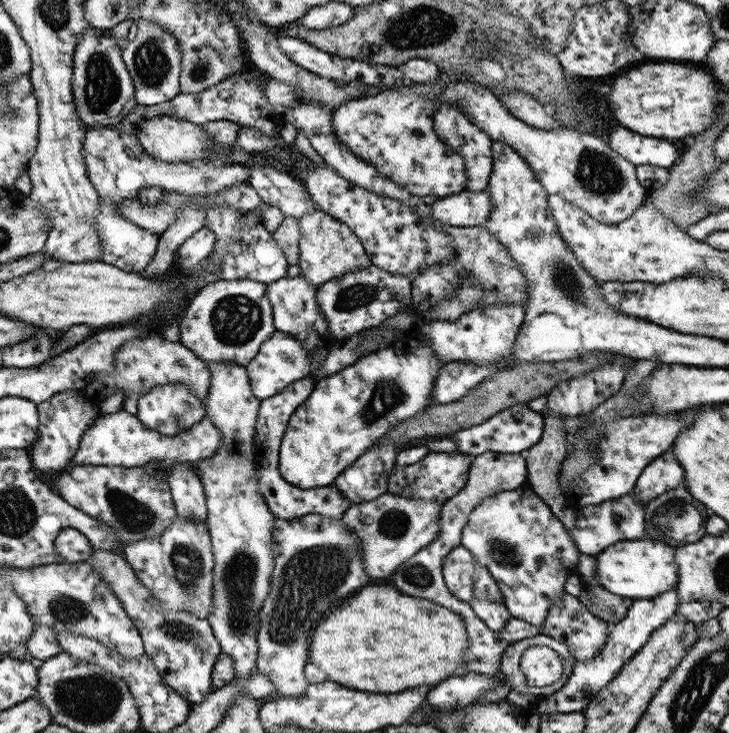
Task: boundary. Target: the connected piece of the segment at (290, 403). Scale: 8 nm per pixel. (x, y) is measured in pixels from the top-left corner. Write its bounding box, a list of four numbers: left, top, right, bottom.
[253,375,353,520]

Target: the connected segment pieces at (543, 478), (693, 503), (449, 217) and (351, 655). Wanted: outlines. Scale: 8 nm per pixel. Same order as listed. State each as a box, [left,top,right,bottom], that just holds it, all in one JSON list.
[[525,416,576,538],[644,485,710,548],[431,188,493,227],[310,585,469,692]]

